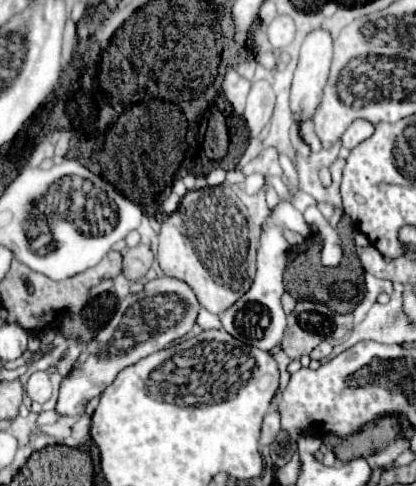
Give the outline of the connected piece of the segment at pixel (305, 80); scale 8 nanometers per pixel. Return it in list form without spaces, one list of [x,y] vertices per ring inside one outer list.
[[[312,31],[300,51],[300,61],[294,73],[292,81],[292,93],[290,93],[290,109],[292,109],[292,121],[302,125],[304,121],[312,119],[320,101],[322,101],[322,89],[326,87],[328,73],[330,73],[330,61],[332,61],[332,39],[326,31]]]

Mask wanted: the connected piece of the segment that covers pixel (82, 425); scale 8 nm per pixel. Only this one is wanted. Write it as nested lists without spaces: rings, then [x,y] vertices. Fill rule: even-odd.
[[[82,415],[82,417],[74,423],[71,436],[66,438],[63,444],[69,447],[81,447],[90,440],[90,417],[88,417],[88,415]]]

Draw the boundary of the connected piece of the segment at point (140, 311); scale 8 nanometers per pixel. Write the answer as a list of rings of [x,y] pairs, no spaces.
[[[160,275],[144,285],[140,293],[130,293],[122,301],[118,301],[116,313],[108,321],[108,325],[98,331],[98,335],[88,343],[86,359],[80,367],[74,367],[72,373],[62,381],[60,397],[56,411],[60,415],[78,415],[84,411],[86,403],[98,397],[116,375],[140,359],[168,347],[172,341],[190,333],[196,323],[200,311],[200,303],[194,297],[194,291],[184,281],[178,281],[170,275]]]

